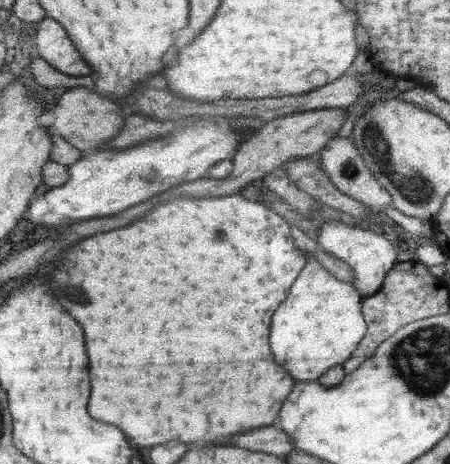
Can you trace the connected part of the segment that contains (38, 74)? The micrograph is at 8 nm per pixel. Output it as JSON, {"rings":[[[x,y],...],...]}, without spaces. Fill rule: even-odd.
{"rings":[[[33,55],[28,62],[28,69],[39,86],[44,86],[50,89],[85,87],[94,93],[98,93],[93,77],[77,77],[70,74],[59,72],[54,66],[51,66],[46,60],[43,60],[39,55]]]}

